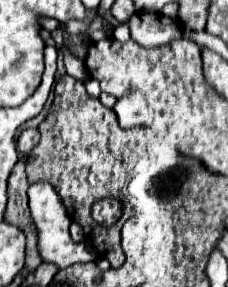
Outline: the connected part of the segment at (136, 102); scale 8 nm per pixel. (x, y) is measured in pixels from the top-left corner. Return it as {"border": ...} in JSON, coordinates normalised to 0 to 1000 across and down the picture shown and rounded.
{"border":[[[575,314],[566,328],[548,328],[548,341],[522,341],[513,362],[496,369],[496,383],[504,383],[522,432],[539,446],[662,432],[654,369],[645,369],[645,355],[610,314]]]}

